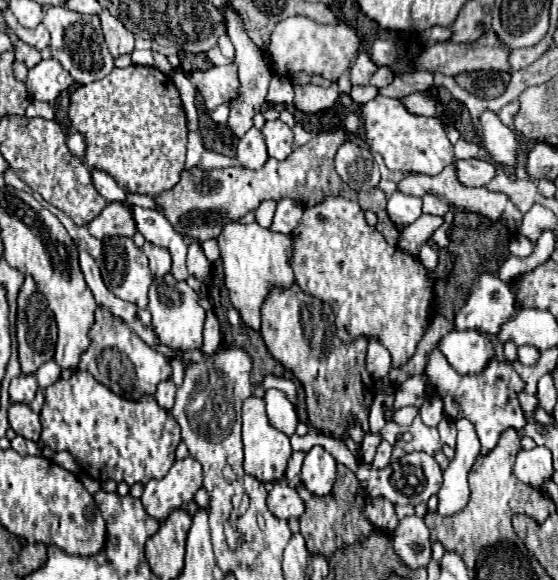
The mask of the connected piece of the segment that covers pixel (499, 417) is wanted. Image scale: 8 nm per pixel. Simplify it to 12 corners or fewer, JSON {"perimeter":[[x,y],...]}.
{"perimeter":[[434,349],[426,373],[450,419],[474,423],[482,453],[500,429],[520,429],[524,387],[490,361],[460,375]]}

